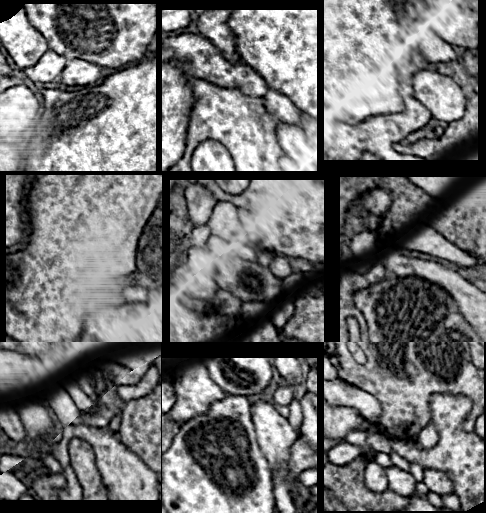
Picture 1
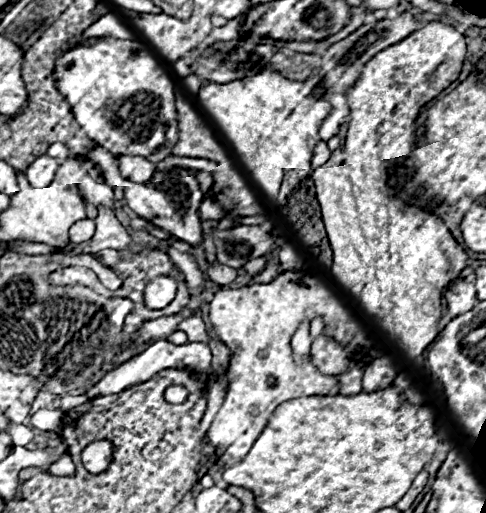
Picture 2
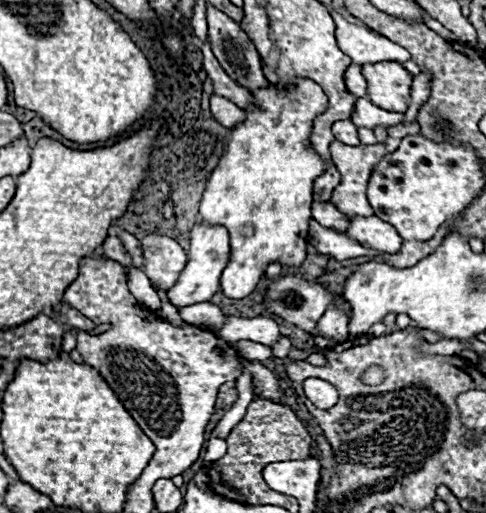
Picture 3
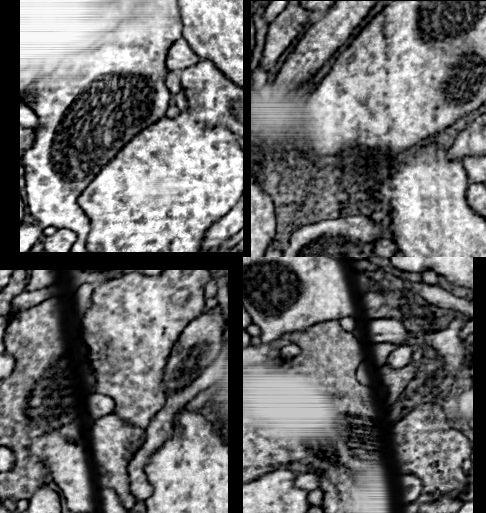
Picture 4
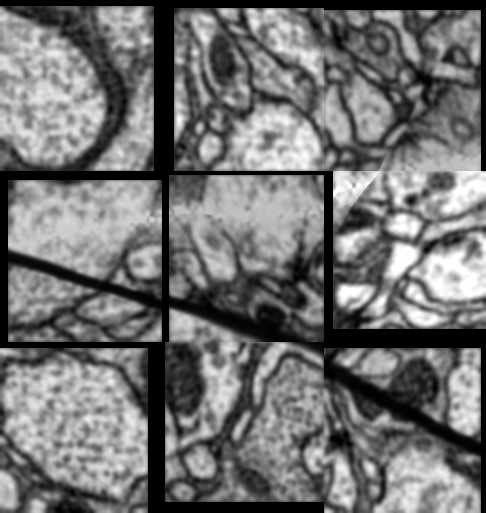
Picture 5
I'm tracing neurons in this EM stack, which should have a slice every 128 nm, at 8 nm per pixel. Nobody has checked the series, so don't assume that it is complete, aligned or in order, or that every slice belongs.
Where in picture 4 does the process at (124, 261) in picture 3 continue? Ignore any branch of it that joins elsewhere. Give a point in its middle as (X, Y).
(384, 248)

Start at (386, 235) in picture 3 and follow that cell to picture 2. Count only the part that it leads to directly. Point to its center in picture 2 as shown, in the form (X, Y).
(137, 170)

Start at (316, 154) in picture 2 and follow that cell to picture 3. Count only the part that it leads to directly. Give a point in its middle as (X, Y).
(229, 115)

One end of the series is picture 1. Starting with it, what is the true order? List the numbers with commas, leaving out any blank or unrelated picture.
1, 2, 5, 3, 4

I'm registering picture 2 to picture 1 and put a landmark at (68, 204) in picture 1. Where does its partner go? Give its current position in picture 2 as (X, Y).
(393, 178)

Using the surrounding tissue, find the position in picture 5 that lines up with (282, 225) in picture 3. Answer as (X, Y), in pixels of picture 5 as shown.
(280, 265)

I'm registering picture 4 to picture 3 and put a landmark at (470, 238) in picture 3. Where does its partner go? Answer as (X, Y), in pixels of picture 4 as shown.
(26, 506)

